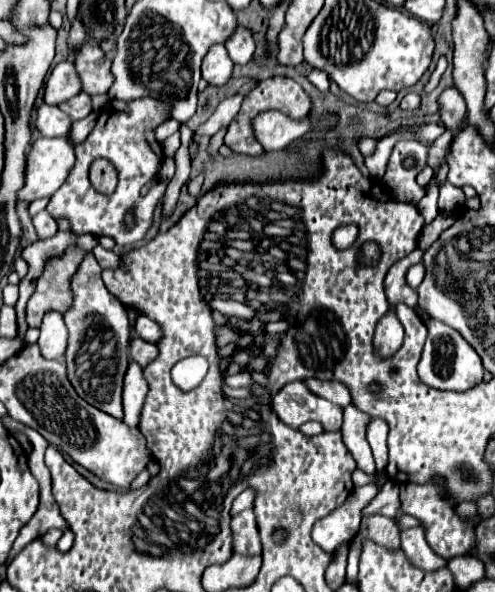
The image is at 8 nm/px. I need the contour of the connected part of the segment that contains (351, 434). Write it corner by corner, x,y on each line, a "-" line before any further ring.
349,404
345,408
341,434
343,434
343,442
349,448
351,456
357,460
357,468
367,474
373,474
376,466
369,442
365,438
365,428
369,422
371,422
369,414
361,412
355,404

